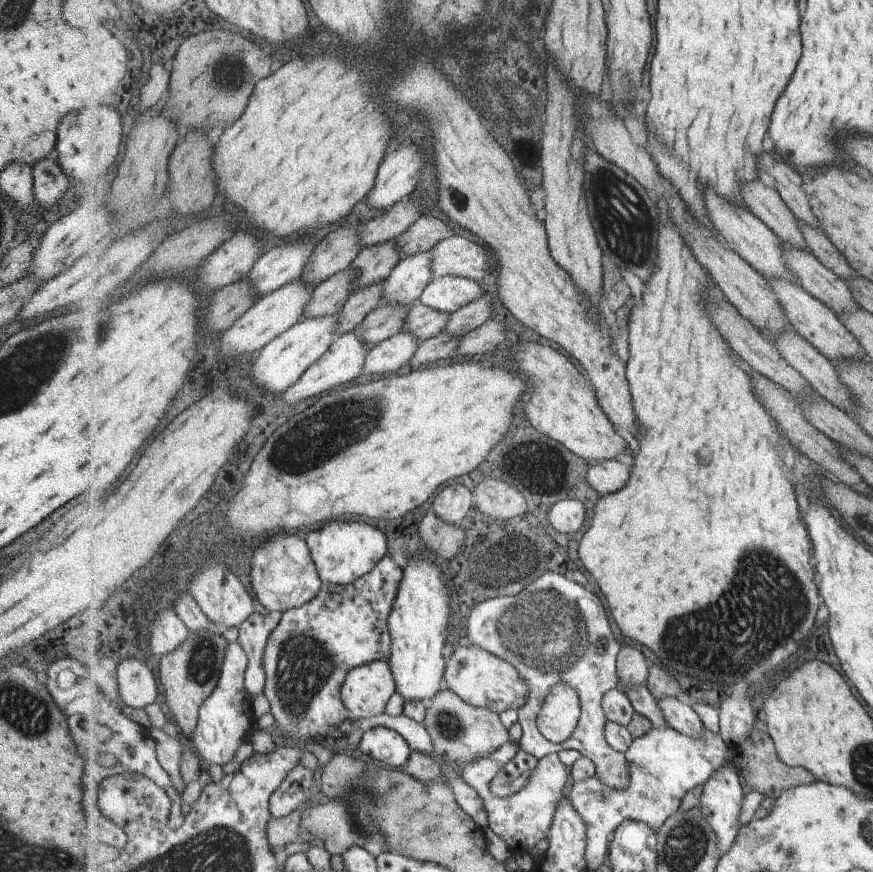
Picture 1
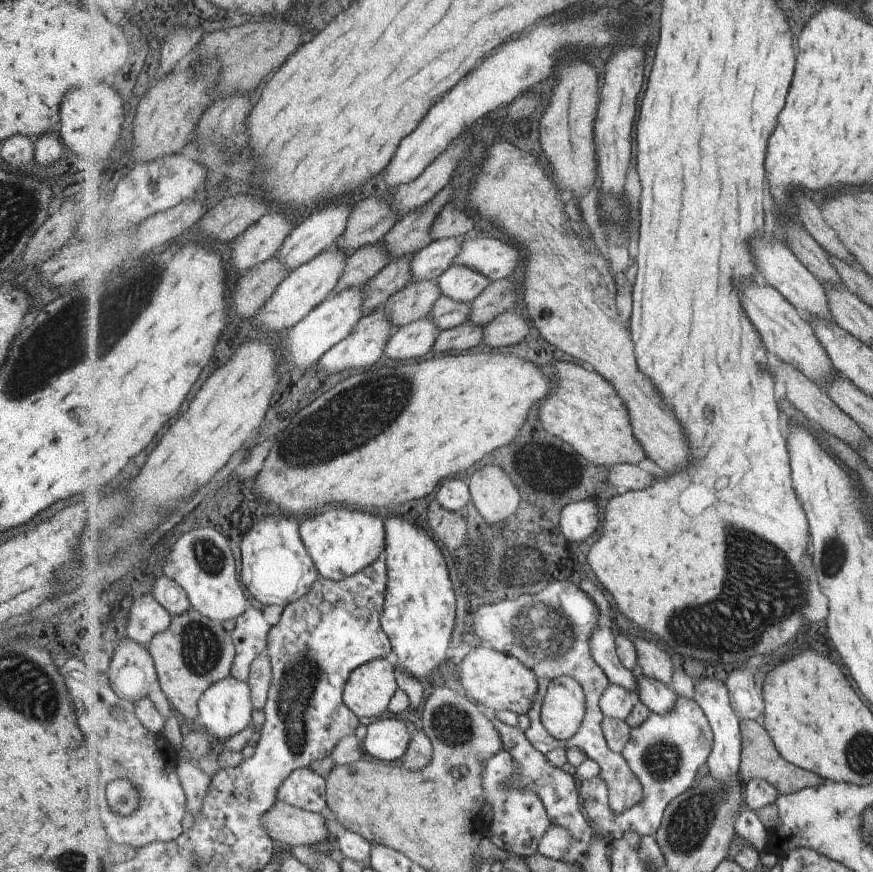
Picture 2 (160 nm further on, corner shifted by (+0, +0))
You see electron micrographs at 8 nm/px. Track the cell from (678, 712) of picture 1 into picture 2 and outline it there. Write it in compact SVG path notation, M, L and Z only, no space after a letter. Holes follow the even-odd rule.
M637 667L633 670L638 682L638 700L643 701L652 711L666 713L674 709L678 694L664 682L658 681Z

